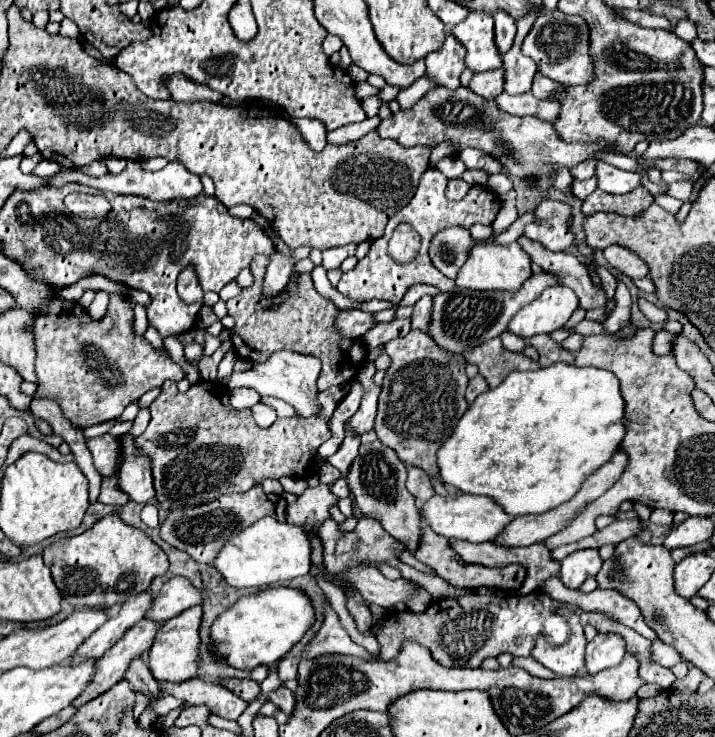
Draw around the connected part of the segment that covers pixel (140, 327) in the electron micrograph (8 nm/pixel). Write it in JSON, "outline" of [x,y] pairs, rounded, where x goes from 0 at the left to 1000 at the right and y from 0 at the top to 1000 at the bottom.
{"outline":[[[187,415],[187,453],[190,456],[201,456],[204,445],[207,445],[204,418],[201,415]]]}

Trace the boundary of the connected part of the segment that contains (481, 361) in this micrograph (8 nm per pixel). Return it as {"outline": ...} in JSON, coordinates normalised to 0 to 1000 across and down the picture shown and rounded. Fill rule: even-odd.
{"outline":[[[699,459],[683,461],[660,472],[660,478],[649,478],[649,488],[671,499],[671,507],[680,513],[685,526],[699,524],[702,516],[716,502],[752,502],[755,499],[752,491],[744,491],[738,483],[727,478],[705,475]]]}

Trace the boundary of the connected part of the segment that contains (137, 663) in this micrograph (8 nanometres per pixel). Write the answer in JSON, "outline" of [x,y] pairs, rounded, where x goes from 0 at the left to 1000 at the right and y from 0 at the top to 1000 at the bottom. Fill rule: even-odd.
{"outline":[[[196,893],[196,896],[187,896],[182,904],[179,904],[179,912],[173,912],[173,920],[182,925],[182,931],[199,942],[221,942],[224,936],[224,928],[210,917],[210,909],[204,904],[204,898]]]}

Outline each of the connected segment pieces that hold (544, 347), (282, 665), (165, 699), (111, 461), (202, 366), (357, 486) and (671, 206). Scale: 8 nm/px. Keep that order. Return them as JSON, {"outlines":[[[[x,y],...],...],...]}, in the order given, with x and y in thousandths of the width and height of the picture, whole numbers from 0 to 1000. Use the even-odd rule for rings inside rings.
{"outlines":[[[[761,453],[758,456],[747,456],[741,464],[752,475],[752,480],[755,480],[755,497],[772,497],[772,494],[780,494],[780,491],[803,494],[803,480],[789,475],[769,456],[761,456]]],[[[400,891],[390,898],[389,915],[393,923],[393,929],[397,929],[400,923],[407,923],[415,919],[417,906],[411,902],[410,896],[401,896]]],[[[232,942],[232,944],[227,944],[221,953],[215,953],[215,955],[210,955],[224,972],[229,972],[229,969],[235,969],[238,963],[243,963],[243,961],[252,961],[252,958],[257,958],[260,953],[257,950],[246,950],[243,944],[238,944],[238,942]]],[[[137,592],[131,597],[123,597],[123,608],[131,621],[131,632],[143,646],[154,646],[162,635],[165,616],[168,616],[168,600],[157,592]]],[[[310,464],[310,469],[297,480],[297,483],[288,483],[283,480],[280,488],[263,488],[269,497],[277,499],[277,507],[283,516],[294,516],[294,518],[302,518],[302,510],[305,510],[305,494],[310,488],[310,483],[324,472],[322,464]]],[[[523,597],[520,602],[506,602],[501,611],[501,619],[495,621],[487,638],[484,654],[506,697],[515,697],[531,706],[534,716],[548,730],[559,733],[559,738],[565,738],[568,746],[573,749],[585,746],[587,730],[590,730],[590,706],[587,706],[587,695],[582,689],[579,673],[568,665],[568,632],[557,624],[554,613],[548,613],[531,597]]],[[[920,266],[917,269],[917,277],[923,277],[929,285],[934,285],[937,290],[945,290],[948,285],[951,285],[951,280],[954,280],[954,274],[951,271],[945,271],[945,269],[937,269],[937,266]]]]}

